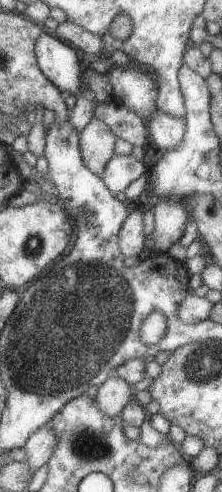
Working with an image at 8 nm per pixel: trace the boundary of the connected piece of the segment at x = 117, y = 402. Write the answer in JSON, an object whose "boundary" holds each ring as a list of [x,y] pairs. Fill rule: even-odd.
{"boundary":[[[110,376],[99,386],[95,398],[96,404],[106,416],[114,418],[122,412],[134,393],[134,387],[130,386],[126,380]]]}

